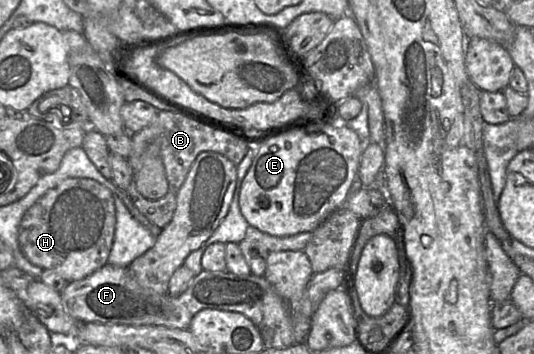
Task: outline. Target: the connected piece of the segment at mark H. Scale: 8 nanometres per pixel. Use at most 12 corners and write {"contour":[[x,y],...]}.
{"contour":[[66,178],[24,213],[19,246],[67,282],[107,263],[109,189]]}

